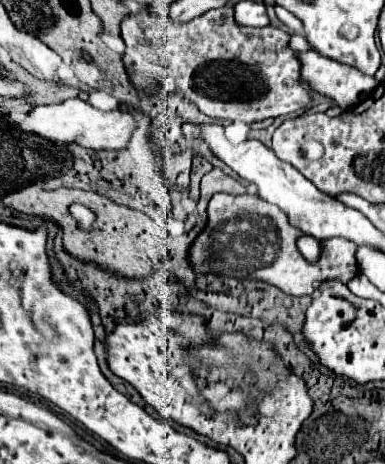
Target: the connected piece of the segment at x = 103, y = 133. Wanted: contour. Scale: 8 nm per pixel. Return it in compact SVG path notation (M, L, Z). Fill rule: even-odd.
M68 99L60 105L34 107L30 113L24 115L24 119L18 123L18 127L28 135L38 135L42 139L48 139L48 141L54 141L60 145L78 143L80 147L102 151L102 149L122 149L128 143L128 139L136 127L136 121L130 113L126 113L122 109L104 113L82 99Z

